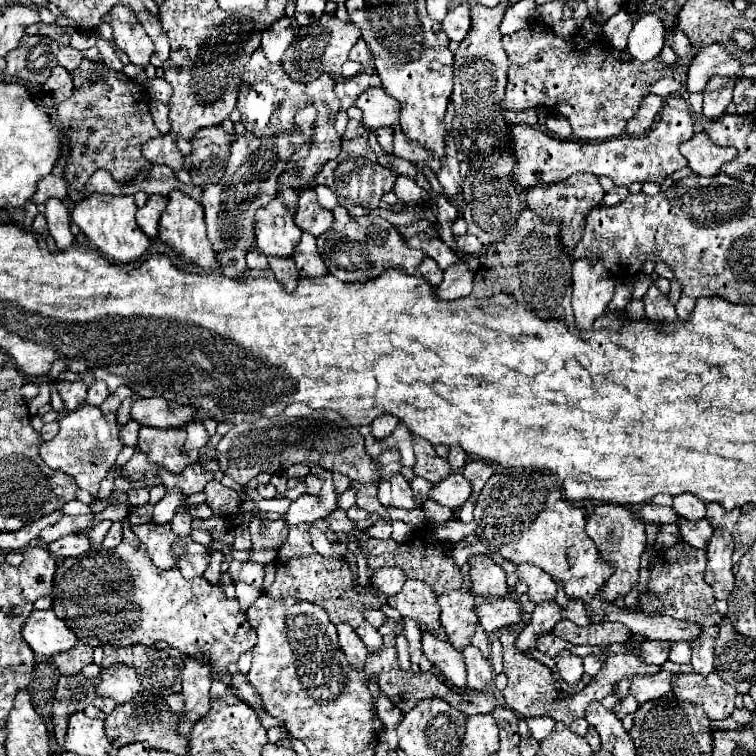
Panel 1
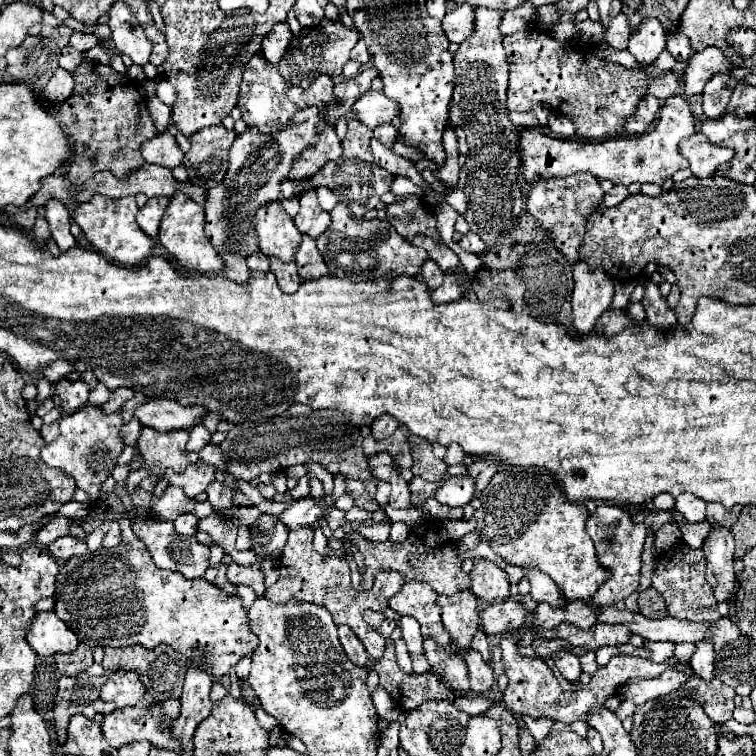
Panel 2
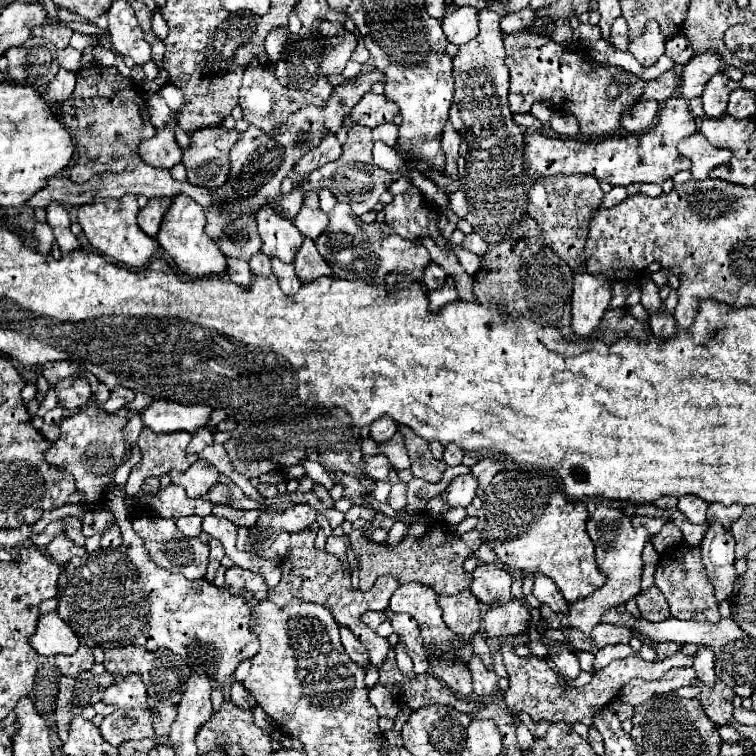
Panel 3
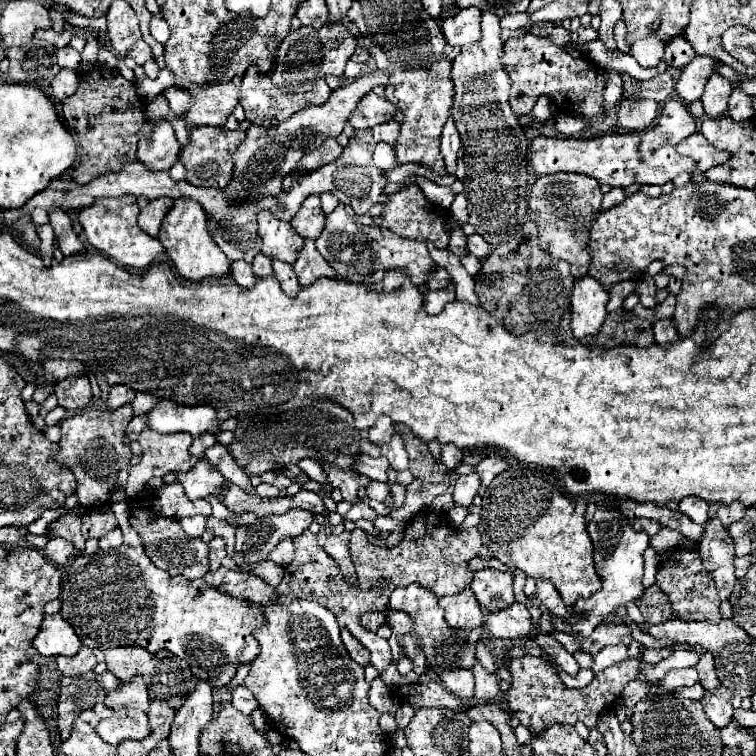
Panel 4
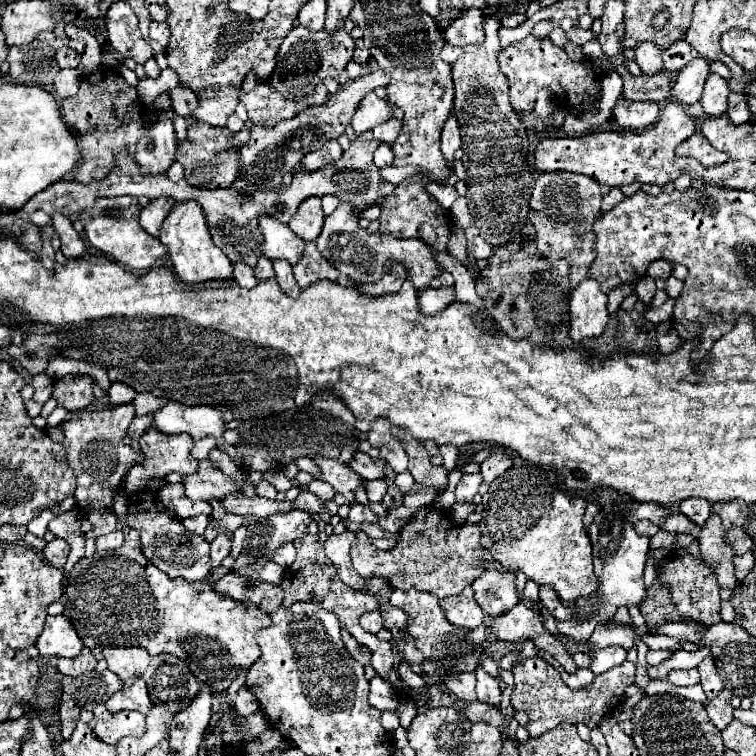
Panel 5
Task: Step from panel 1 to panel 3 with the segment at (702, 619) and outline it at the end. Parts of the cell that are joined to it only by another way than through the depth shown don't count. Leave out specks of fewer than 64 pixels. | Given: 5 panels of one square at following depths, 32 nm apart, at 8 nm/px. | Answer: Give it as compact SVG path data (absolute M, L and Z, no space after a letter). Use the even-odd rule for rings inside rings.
M680 546L672 554L664 554L658 562L658 568L654 572L654 586L664 594L664 598L670 604L670 614L674 618L684 620L704 620L704 622L716 622L720 620L718 602L714 598L714 588L706 578L704 564L702 564L702 552L700 548L688 548ZM698 646L698 652L694 656L694 666L698 678L704 684L714 684L716 674L714 674L714 652L710 646Z

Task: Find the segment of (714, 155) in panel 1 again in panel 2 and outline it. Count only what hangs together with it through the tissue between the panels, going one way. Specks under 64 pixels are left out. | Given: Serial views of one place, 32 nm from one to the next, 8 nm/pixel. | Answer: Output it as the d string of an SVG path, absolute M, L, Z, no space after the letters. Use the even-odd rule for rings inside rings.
M698 132L680 142L680 154L688 158L690 170L696 178L708 178L716 174L720 164L730 162L736 152L732 148L714 146L702 132Z

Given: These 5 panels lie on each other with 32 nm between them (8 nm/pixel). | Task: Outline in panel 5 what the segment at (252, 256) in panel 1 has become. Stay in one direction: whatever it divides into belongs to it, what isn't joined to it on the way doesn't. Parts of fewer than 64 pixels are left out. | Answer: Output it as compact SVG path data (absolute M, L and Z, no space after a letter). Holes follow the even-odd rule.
M260 256L260 258L258 258L258 264L254 266L254 274L256 274L256 278L260 278L260 280L272 278L272 276L274 276L272 260L270 260L270 258L266 258L266 256Z

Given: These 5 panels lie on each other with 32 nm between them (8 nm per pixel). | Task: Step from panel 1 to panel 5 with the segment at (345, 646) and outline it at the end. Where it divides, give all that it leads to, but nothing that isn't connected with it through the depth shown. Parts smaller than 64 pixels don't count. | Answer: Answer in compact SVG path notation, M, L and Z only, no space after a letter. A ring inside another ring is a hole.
M342 630L342 640L344 640L344 644L346 644L346 650L350 652L350 656L352 656L358 664L362 664L362 666L370 664L370 652L368 652L368 648L364 648L362 644L358 644L346 630Z

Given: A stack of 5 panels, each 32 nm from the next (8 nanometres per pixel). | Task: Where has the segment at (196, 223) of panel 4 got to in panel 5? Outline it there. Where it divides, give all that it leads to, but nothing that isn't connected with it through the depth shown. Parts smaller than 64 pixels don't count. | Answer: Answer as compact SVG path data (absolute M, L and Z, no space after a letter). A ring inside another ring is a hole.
M176 202L174 208L170 210L170 214L166 216L158 238L168 248L170 260L172 260L174 270L180 276L180 280L184 280L188 284L198 284L198 282L206 282L206 280L232 278L232 262L228 262L226 254L212 242L200 204Z

